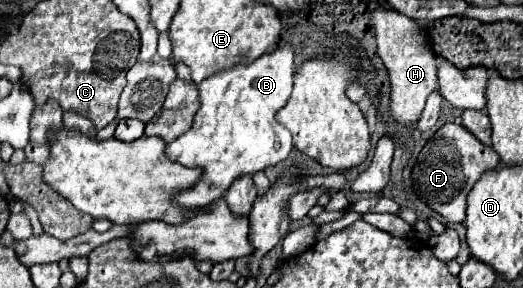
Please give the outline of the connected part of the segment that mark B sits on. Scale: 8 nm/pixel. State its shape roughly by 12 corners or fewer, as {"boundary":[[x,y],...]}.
{"boundary":[[293,46],[199,84],[191,130],[167,144],[203,168],[177,198],[207,206],[289,156],[275,120]]}

